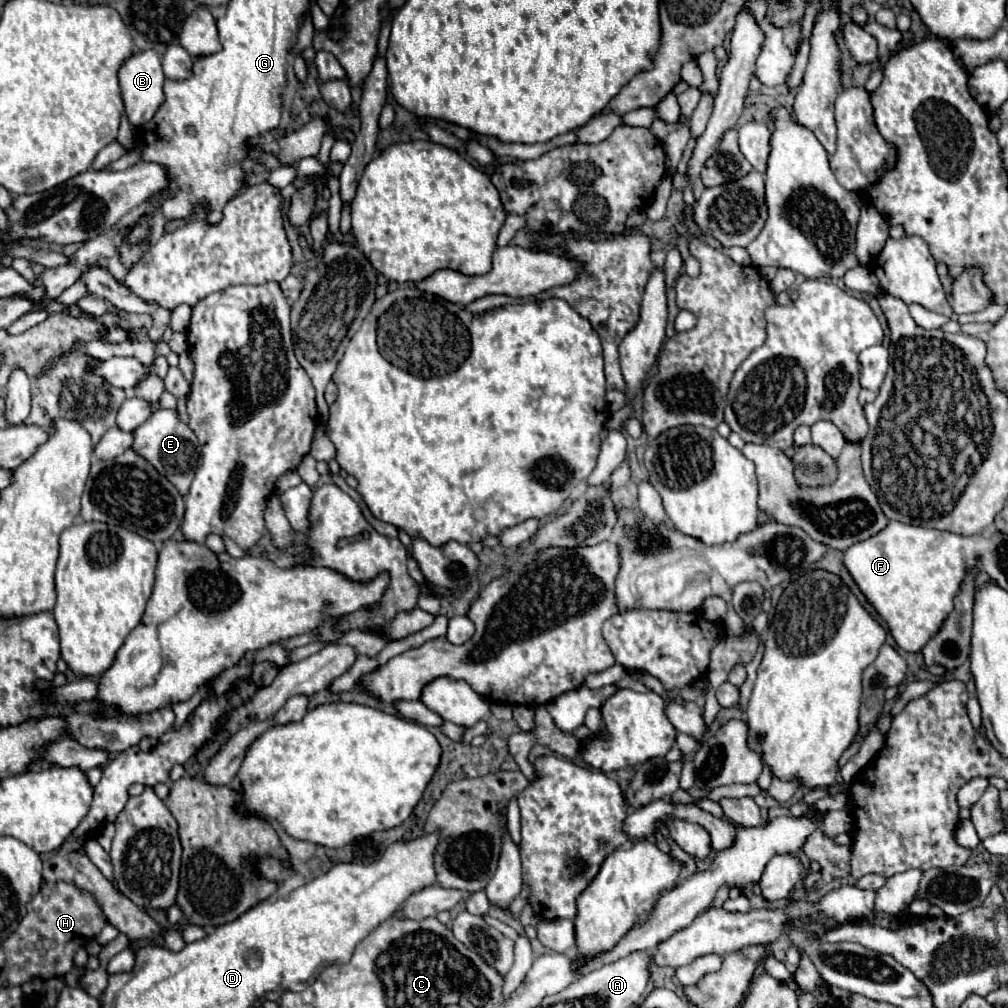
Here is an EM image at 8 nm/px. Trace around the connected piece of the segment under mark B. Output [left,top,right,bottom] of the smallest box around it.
[119,50,165,126]

